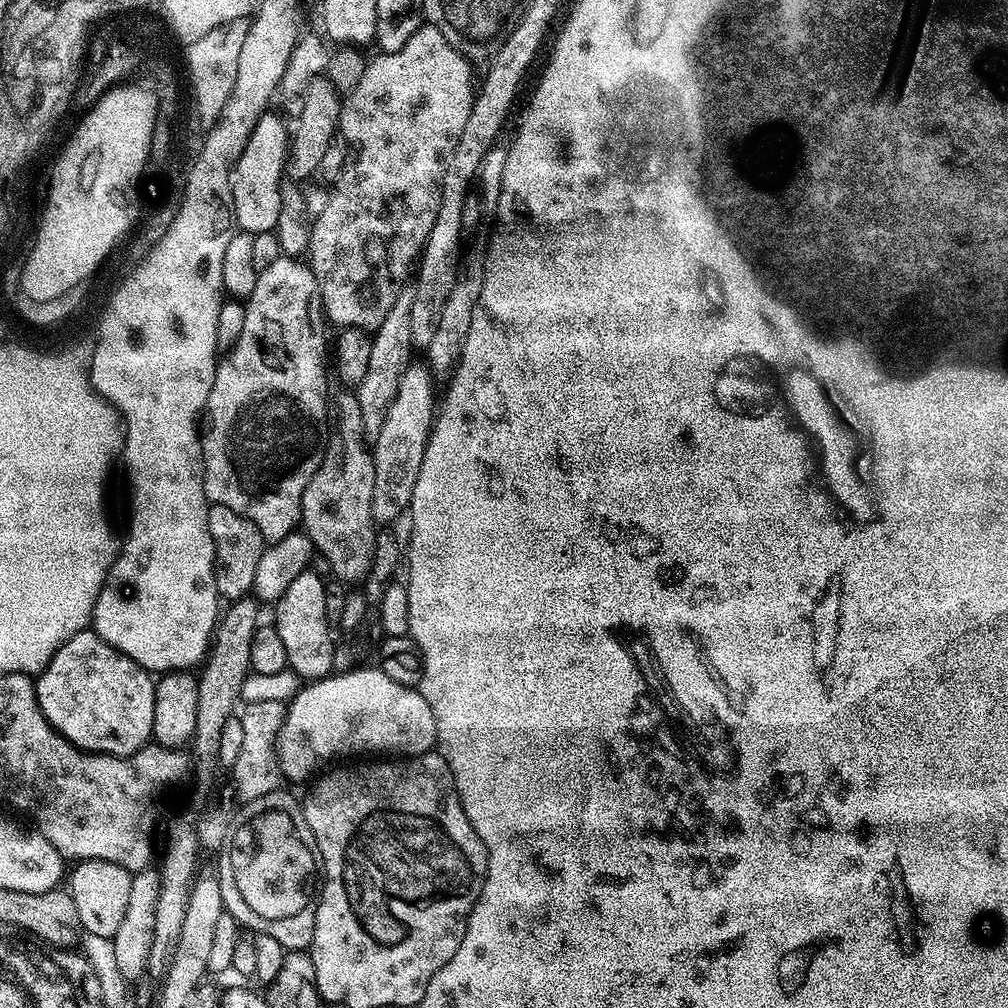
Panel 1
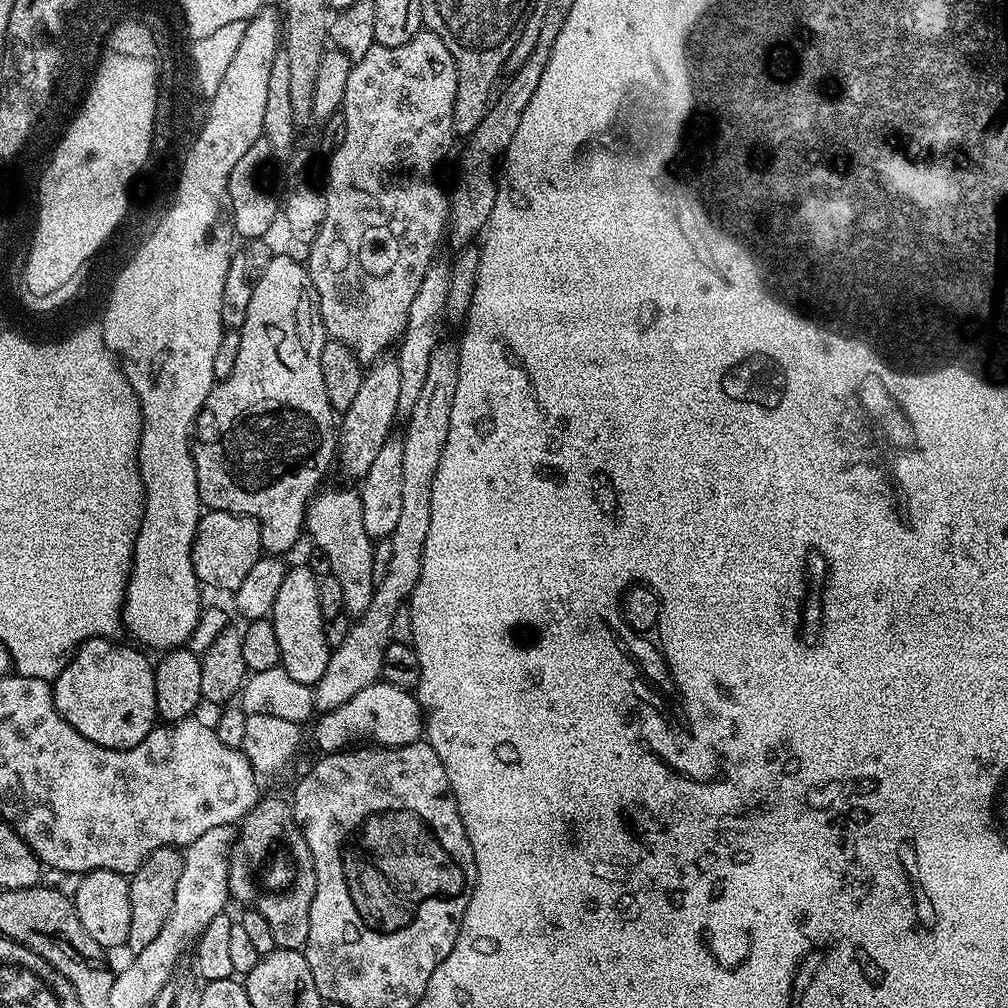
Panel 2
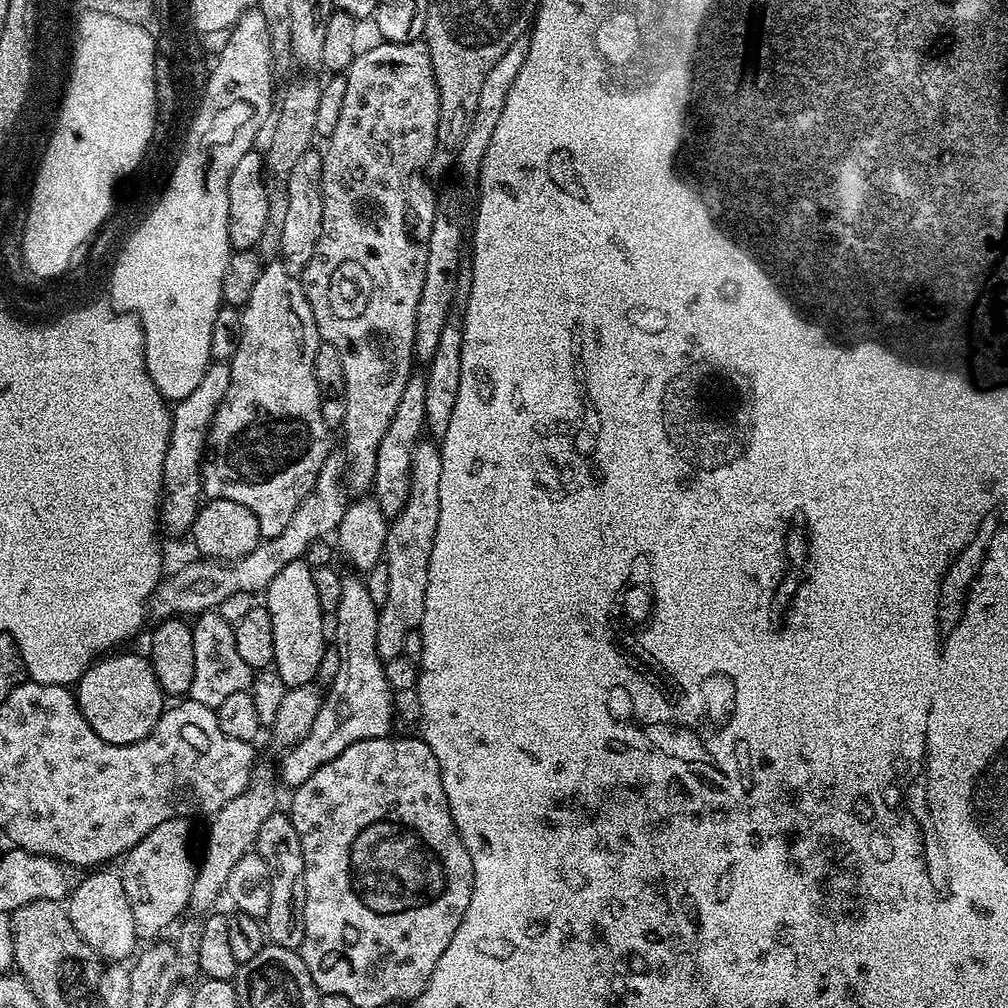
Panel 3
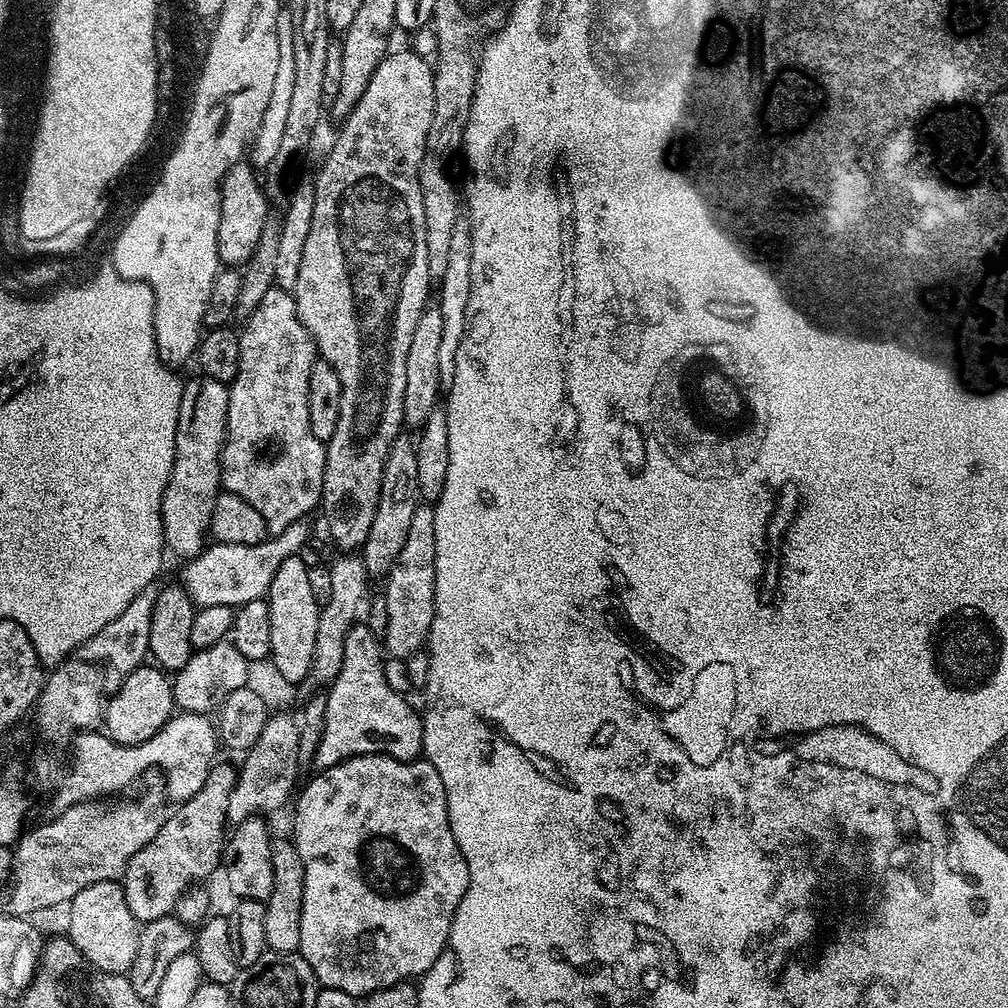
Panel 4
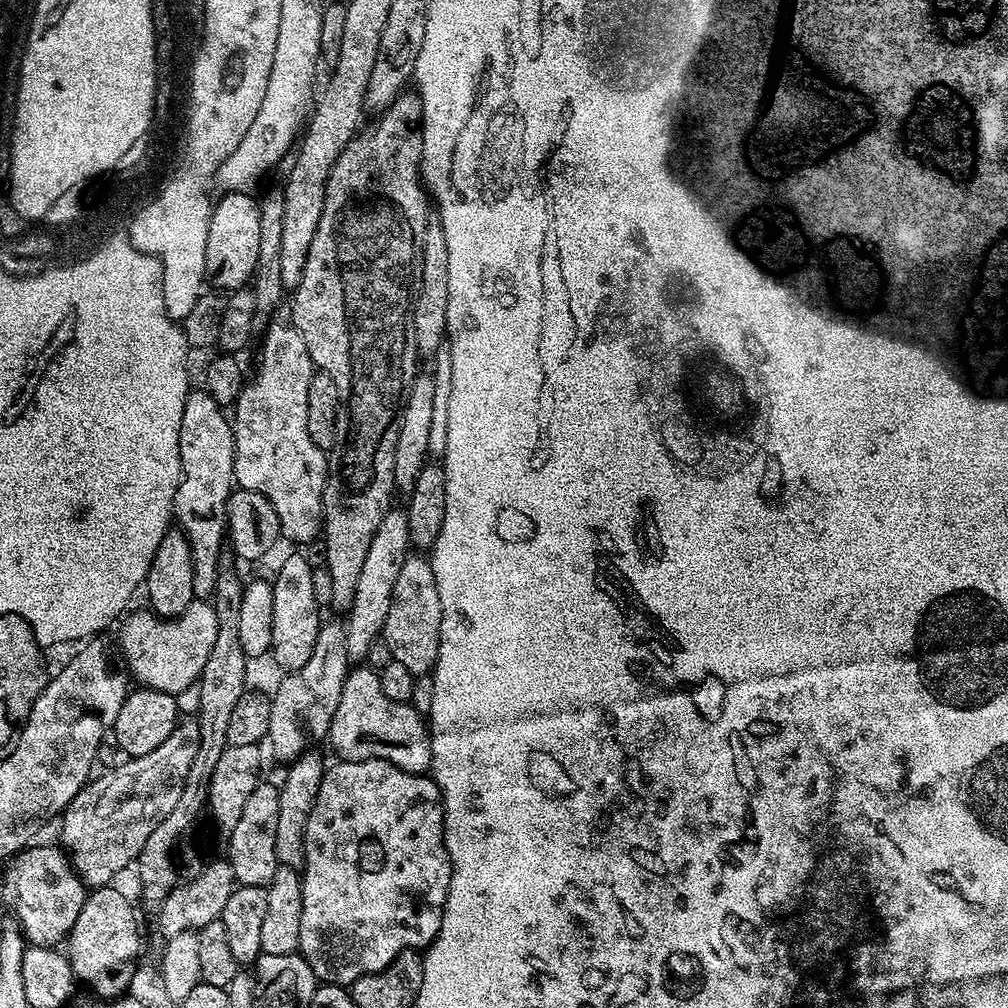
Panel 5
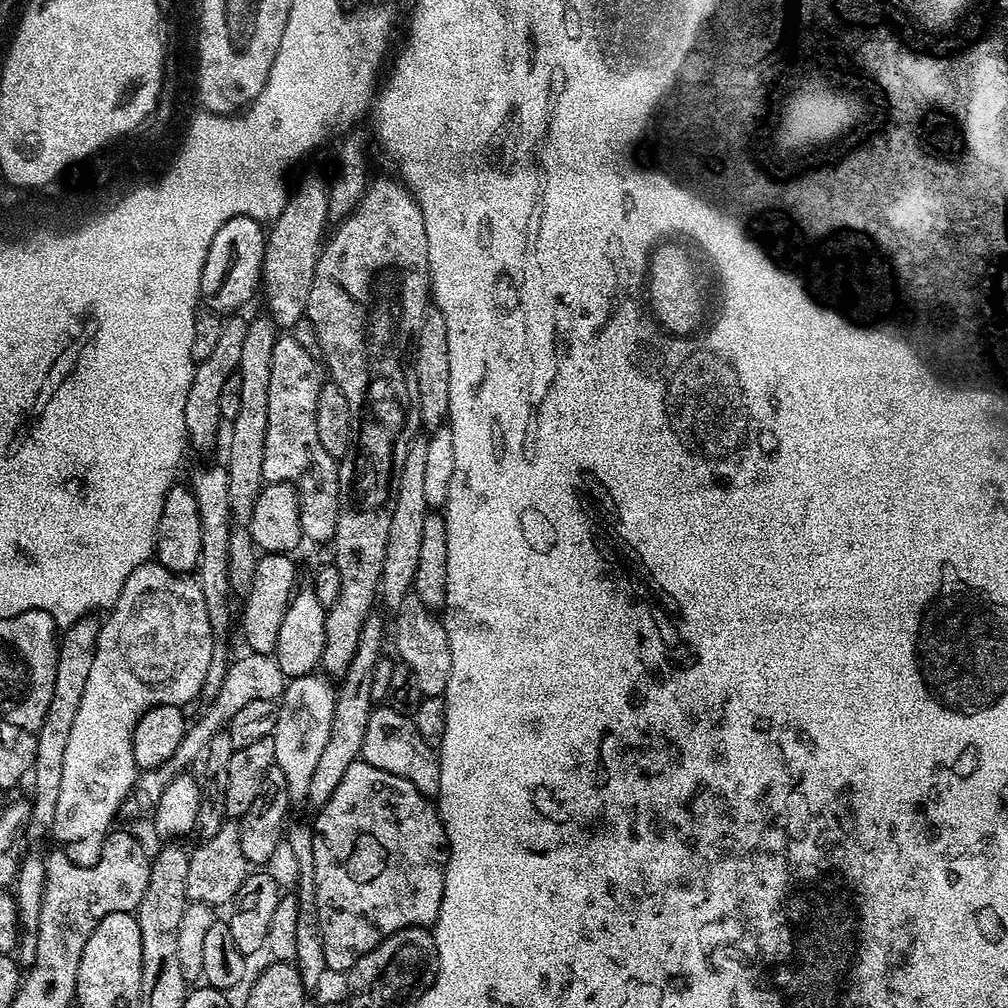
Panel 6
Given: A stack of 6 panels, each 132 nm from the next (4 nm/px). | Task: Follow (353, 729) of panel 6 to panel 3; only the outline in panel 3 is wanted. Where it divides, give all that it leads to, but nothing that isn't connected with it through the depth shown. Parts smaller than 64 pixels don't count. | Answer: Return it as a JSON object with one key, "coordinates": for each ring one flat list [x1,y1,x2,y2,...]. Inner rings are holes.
{"coordinates":[[414,374,406,382,406,390,402,390,402,402,398,402,398,410,394,410,394,418,390,418,390,426,386,429,386,434,382,434,382,442,378,442,372,492,382,514,386,514,389,518,397,516,402,506,406,506,406,498,410,492,410,470,414,462,414,450,425,435,425,418,426,382,423,375]]}

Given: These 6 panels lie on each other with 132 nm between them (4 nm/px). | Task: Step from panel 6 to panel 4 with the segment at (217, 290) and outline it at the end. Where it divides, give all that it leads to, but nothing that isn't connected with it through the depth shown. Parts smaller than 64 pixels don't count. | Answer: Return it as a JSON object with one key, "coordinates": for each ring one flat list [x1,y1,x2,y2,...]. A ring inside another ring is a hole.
{"coordinates":[[241,162,233,166,224,176,220,185,220,221,218,222,218,254,224,266,243,266,254,254,254,246,258,246,258,238,262,238,262,226,270,214,270,201,264,191,261,177,254,171,253,165]]}

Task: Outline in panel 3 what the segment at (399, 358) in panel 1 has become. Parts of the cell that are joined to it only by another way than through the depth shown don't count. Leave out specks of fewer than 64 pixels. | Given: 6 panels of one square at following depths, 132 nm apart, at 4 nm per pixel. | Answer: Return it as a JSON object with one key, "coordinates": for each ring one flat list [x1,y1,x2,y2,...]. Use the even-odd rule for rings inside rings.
{"coordinates":[[329,451,326,462,314,482,312,492,294,510,294,518,286,525,286,530,278,534,278,538,264,540,246,558,235,562,217,562,207,558,196,558,193,564,184,564,172,577,161,579,158,596,160,600,160,616,171,617,179,608,192,604,194,613,205,610,216,610,230,594,250,592,263,593,274,582,274,577,290,562,307,557,308,547,319,542,323,536,331,537,337,526,342,522,342,514,349,506,350,493,344,482,346,457,343,451]]}

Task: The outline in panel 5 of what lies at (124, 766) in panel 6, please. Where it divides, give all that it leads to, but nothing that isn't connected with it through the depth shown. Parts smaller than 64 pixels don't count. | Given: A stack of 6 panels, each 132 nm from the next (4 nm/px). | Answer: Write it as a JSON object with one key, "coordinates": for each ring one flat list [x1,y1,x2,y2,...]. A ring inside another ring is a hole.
{"coordinates":[[197,598,190,606,186,606,184,613,175,618,161,618,151,610,131,612,123,617,124,625,123,620,119,625,123,667,130,673,131,679,137,685,173,694,195,685,200,679,202,666,206,666,206,658,210,658,210,649,218,634,215,607]]}

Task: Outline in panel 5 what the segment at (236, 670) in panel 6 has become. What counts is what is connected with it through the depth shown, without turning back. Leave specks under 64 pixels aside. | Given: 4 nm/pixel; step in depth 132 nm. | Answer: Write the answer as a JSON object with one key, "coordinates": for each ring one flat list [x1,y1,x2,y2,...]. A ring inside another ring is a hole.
{"coordinates":[[181,719,158,750,125,759,125,764,110,769,105,776,97,775,70,801,58,820,59,843,85,885,111,885,112,879,137,859,150,834,177,805,199,749,199,723]]}

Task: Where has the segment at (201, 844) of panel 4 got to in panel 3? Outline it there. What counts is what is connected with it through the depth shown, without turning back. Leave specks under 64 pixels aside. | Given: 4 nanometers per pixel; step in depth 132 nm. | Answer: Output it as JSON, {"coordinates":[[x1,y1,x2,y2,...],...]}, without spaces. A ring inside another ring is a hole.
{"coordinates":[[174,818,170,822,162,822,162,826,154,826,138,846,134,846,123,857,124,868,119,869,122,886,126,886,126,898,130,898,130,910,134,914,134,930,140,942,152,942,168,927,175,925,185,915,190,902,190,894,194,890,194,878,198,867,197,857,192,857,192,828,185,818]]}

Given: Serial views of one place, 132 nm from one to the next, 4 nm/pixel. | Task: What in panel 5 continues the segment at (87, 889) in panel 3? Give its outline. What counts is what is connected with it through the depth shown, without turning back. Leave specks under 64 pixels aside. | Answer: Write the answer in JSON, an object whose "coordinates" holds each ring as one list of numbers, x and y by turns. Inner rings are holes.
{"coordinates":[[100,886,87,893,78,922,66,941,66,955,72,975,85,980,100,998,115,998,129,991,136,976,136,959,140,956,140,924,132,904,116,886]]}

